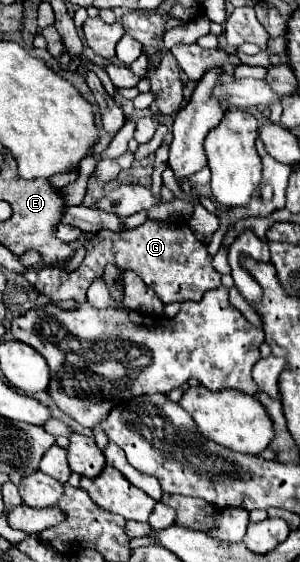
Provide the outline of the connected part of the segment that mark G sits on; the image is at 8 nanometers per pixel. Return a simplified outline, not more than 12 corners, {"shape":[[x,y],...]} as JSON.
{"shape":[[188,224],[102,230],[74,272],[38,270],[50,300],[86,302],[104,264],[134,270],[164,304],[220,286]]}

